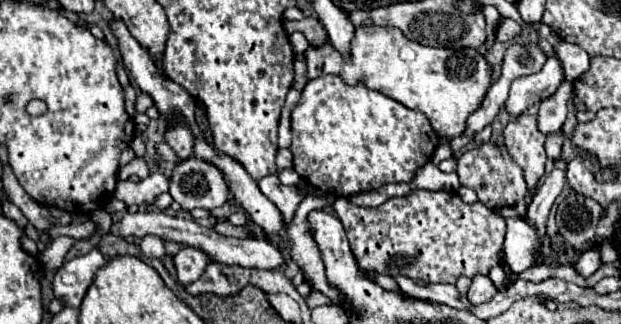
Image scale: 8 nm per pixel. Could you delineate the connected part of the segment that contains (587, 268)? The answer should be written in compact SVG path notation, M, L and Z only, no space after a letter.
M592 246L586 252L582 252L580 260L576 262L576 270L582 276L590 276L590 274L594 274L598 270L600 264L602 264L602 260L600 260L600 248Z

